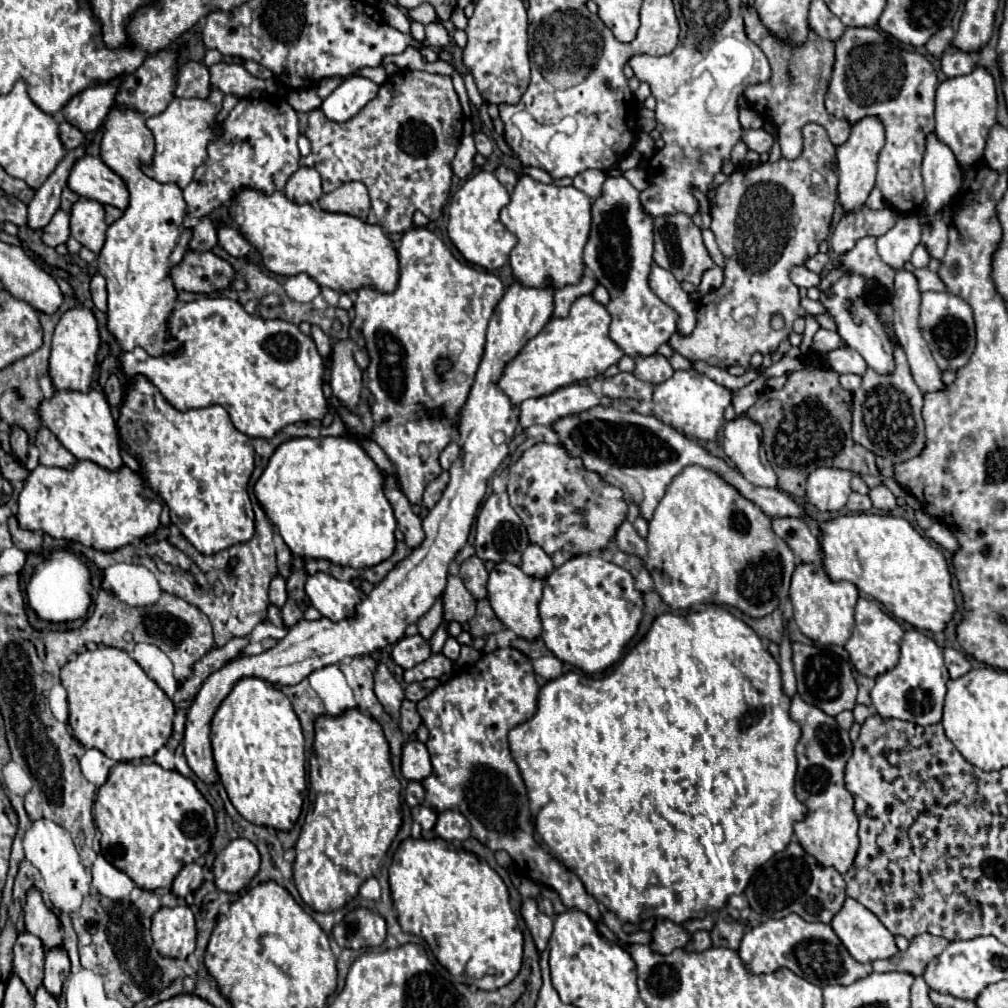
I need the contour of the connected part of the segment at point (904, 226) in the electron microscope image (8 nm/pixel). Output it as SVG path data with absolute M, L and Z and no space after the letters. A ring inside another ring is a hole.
M900 216L896 226L878 238L878 254L890 268L898 270L910 260L910 254L920 244L920 238L922 226L918 224L918 218Z

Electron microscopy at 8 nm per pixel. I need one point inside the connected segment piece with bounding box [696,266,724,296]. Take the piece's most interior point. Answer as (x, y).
(711, 279)

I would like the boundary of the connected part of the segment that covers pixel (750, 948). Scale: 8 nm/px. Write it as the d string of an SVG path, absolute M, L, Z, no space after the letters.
M788 914L780 920L768 920L752 928L740 940L738 956L752 974L776 972L778 968L788 968L794 974L810 980L812 984L852 984L860 978L872 974L872 964L858 964L842 946L840 938L834 934L830 924L806 922L798 914Z

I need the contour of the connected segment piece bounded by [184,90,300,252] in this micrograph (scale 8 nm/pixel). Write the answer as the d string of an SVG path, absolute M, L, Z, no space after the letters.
M260 90L240 98L238 106L224 120L220 138L208 146L208 162L196 168L192 182L184 188L184 200L190 212L186 224L194 224L190 250L212 250L218 240L214 222L208 214L216 206L232 202L240 190L254 188L264 194L284 190L288 178L300 168L300 152L296 146L298 136L298 116L286 98Z

